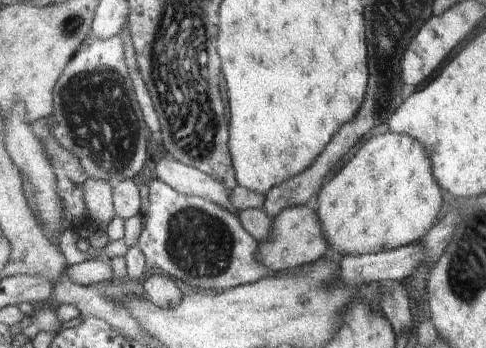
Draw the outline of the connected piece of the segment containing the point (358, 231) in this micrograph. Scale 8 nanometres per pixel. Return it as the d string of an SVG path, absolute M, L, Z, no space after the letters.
M386 132L383 135L377 135L370 137L365 144L361 145L361 148L357 150L357 153L351 158L344 166L334 174L333 178L328 178L320 185L318 194L316 195L317 209L314 212L318 218L322 237L326 240L327 246L329 246L330 256L341 257L343 255L368 255L371 253L378 253L381 251L396 249L409 243L415 243L435 224L437 212L441 206L441 194L440 188L433 180L430 171L430 160L428 154L423 146L416 140L413 140L407 135L398 135L395 133Z

